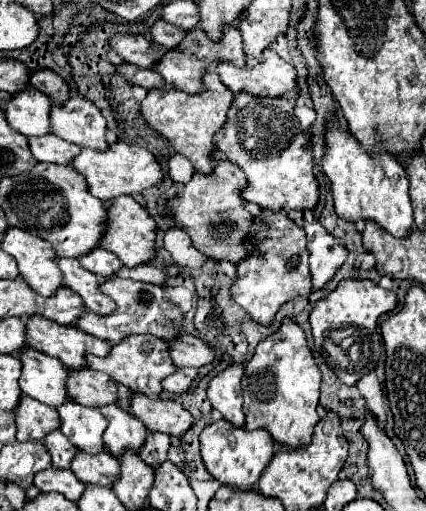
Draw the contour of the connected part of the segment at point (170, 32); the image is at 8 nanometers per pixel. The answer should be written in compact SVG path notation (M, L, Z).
M157 21L157 23L153 25L153 29L151 29L151 39L153 39L155 43L159 43L159 45L165 45L167 49L177 47L177 45L183 41L185 35L187 35L185 29L175 27L175 25L169 25L169 23L165 23L165 21Z

